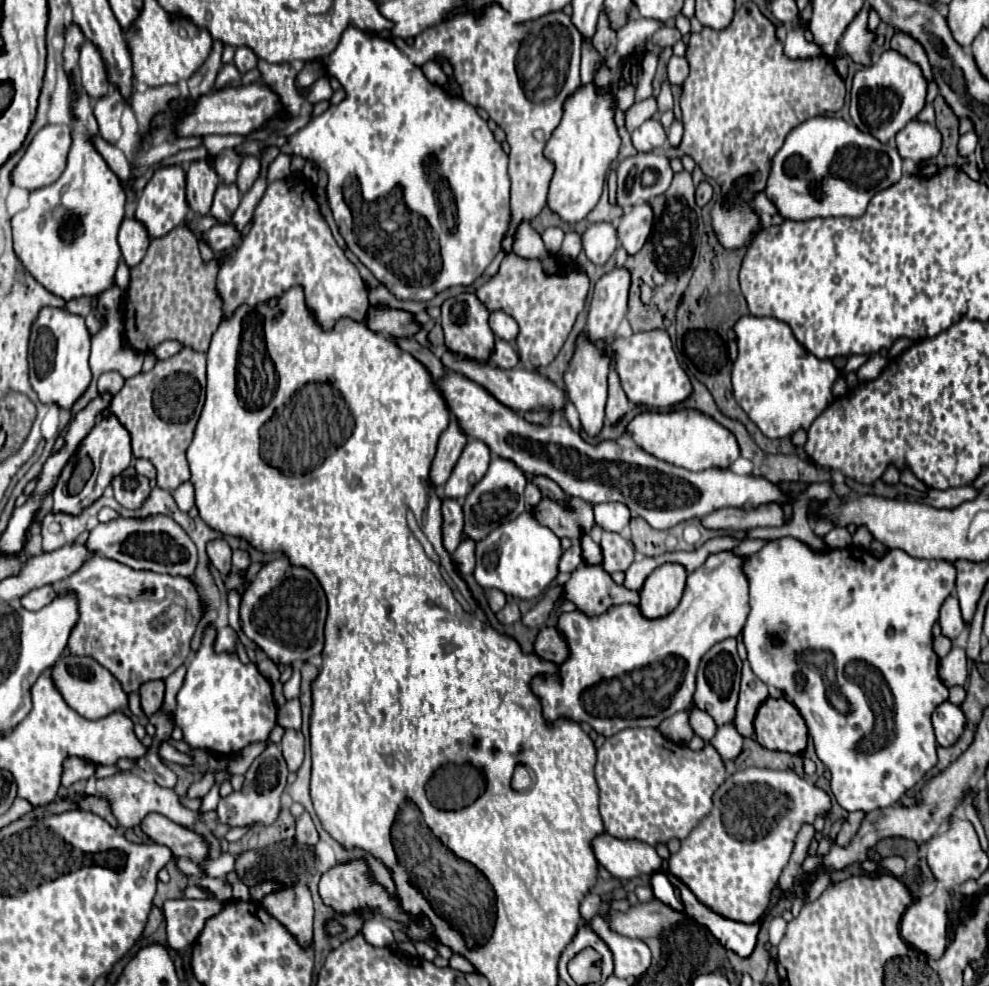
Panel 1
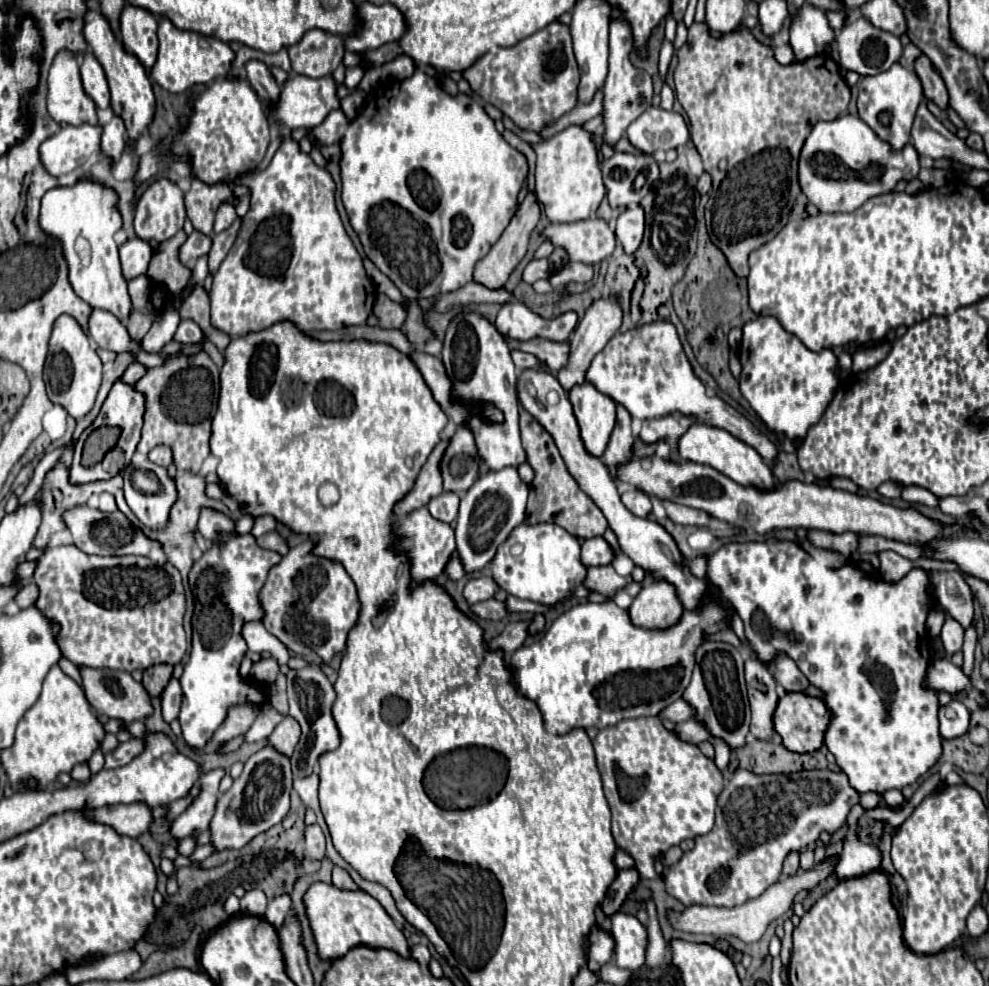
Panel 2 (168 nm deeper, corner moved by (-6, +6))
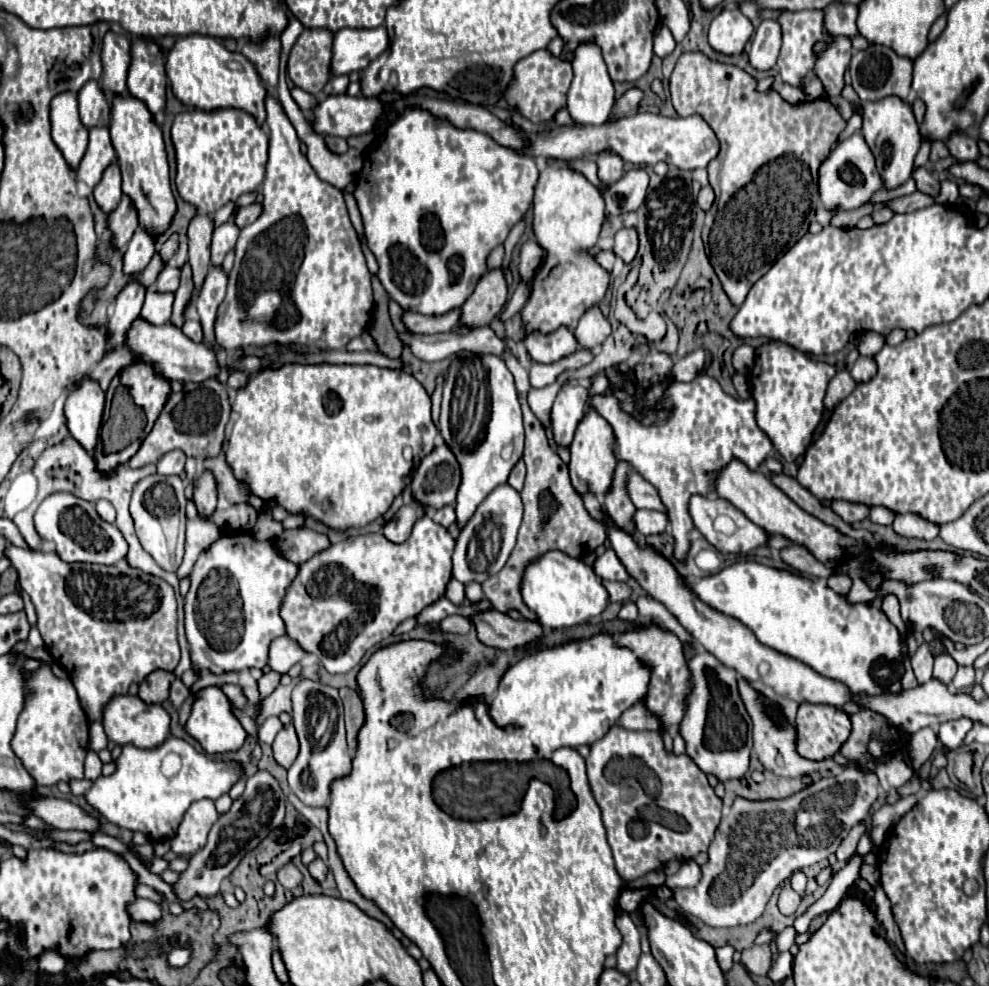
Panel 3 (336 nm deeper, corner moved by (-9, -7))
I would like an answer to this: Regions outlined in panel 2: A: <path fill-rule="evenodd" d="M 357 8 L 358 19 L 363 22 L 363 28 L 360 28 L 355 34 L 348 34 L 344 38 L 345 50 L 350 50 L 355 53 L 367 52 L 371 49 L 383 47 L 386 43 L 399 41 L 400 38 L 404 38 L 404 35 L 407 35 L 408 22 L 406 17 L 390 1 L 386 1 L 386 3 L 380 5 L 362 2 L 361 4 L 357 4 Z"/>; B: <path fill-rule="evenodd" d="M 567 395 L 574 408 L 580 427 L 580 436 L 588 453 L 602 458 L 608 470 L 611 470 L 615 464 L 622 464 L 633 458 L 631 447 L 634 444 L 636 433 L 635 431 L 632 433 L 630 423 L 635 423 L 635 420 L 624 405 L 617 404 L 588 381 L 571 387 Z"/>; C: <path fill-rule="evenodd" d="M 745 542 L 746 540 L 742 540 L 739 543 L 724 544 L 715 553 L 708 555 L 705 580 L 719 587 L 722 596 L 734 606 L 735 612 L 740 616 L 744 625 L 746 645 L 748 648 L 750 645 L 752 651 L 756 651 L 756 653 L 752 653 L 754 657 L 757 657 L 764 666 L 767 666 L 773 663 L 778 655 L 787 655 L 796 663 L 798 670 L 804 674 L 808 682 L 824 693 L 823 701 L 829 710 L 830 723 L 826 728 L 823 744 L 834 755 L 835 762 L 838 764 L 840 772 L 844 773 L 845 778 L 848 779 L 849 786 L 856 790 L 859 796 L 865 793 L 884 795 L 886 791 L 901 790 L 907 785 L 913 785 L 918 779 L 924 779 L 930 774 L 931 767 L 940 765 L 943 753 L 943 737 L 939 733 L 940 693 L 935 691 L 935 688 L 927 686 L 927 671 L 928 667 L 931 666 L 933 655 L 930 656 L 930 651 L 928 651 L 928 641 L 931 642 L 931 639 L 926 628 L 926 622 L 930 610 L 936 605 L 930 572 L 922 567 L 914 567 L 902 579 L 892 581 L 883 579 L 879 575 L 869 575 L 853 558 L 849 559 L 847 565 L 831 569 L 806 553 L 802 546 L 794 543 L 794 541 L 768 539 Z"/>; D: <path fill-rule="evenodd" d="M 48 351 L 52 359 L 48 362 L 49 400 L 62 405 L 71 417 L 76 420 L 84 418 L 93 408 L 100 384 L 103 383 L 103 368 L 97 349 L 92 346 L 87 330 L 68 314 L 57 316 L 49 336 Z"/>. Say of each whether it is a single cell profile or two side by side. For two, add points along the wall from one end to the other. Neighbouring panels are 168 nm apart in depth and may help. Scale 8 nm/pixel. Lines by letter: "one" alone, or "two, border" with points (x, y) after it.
A: one
B: two, border (617, 404), (615, 407), (614, 425), (609, 434), (602, 457)
C: one
D: one

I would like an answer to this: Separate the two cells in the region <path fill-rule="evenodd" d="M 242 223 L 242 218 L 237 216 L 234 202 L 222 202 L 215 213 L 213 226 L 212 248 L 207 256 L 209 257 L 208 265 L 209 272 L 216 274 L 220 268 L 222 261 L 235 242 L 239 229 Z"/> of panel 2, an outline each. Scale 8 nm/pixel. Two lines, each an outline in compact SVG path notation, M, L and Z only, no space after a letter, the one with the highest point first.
M222 202L215 213L213 234L221 233L232 225L237 218L234 202Z
M237 216L236 220L233 221L228 229L218 234L211 234L212 248L211 251L207 253L209 257L209 272L211 272L211 274L216 274L222 261L224 261L226 255L231 251L231 247L233 247L233 243L238 236L241 223L242 218Z

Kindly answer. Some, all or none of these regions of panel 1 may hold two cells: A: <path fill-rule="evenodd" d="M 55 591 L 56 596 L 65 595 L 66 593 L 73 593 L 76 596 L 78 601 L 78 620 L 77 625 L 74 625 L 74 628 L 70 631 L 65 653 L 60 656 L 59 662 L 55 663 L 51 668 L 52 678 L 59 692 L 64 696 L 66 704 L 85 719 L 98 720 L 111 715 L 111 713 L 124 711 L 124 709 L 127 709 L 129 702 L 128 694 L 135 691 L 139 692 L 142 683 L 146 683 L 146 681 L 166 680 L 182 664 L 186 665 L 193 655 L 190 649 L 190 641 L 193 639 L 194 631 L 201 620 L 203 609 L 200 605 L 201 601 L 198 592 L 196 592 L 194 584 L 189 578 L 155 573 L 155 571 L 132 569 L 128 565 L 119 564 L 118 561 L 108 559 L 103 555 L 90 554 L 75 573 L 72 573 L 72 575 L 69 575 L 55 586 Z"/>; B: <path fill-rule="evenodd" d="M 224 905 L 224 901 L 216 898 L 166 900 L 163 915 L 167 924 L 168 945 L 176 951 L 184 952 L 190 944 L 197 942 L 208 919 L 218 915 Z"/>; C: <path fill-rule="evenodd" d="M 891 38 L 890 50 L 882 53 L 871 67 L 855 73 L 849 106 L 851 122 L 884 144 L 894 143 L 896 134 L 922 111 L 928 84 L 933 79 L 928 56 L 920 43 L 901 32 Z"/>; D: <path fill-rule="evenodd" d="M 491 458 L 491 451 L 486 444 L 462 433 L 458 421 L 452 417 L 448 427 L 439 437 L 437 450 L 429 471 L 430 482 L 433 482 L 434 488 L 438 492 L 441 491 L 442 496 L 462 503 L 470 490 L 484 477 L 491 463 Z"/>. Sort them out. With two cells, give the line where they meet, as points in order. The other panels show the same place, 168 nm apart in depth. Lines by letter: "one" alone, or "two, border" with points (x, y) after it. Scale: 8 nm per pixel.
A: two, border (65, 652), (78, 656), (90, 656), (96, 660), (117, 680), (127, 694)
B: one
C: two, border (890, 48), (912, 60), (919, 67), (927, 84)
D: two, border (469, 438), (455, 461), (441, 491)

